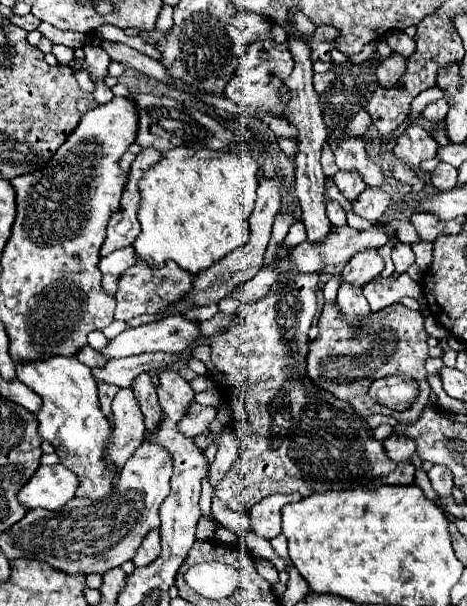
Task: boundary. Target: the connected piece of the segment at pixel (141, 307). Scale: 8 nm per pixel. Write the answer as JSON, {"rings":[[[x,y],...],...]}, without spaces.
{"rings":[[[137,257],[137,263],[131,265],[119,279],[119,291],[115,295],[115,299],[117,299],[115,319],[129,321],[143,313],[157,313],[157,311],[167,309],[169,305],[177,303],[177,299],[185,297],[193,289],[195,279],[197,279],[197,275],[193,275],[189,271],[181,271],[181,267],[177,267],[177,263],[167,263],[165,267],[155,269]]]}

